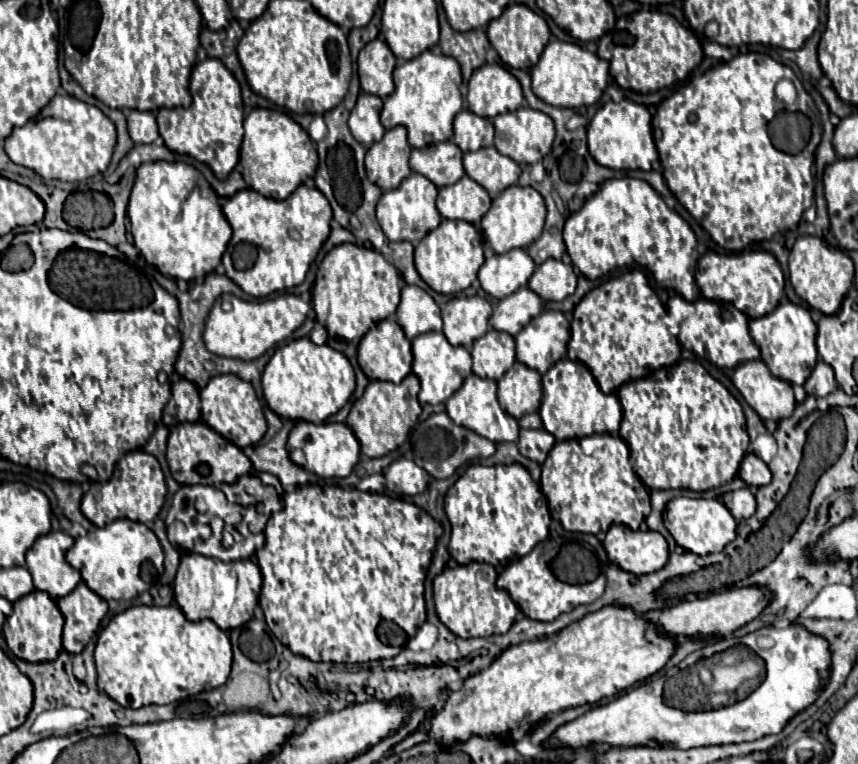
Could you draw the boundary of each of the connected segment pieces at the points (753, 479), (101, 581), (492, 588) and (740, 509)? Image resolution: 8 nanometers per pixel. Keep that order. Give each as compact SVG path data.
M747 454L741 462L739 468L739 476L749 484L749 486L767 486L771 482L771 470L767 468L767 464L755 456L755 454Z
M119 518L103 528L91 528L87 536L75 540L67 560L81 574L83 582L105 600L131 600L145 592L151 584L141 578L143 562L151 562L157 572L163 572L163 550L157 536L145 524L127 518Z
M467 564L445 568L433 580L433 598L439 620L459 638L475 638L475 636L493 636L505 634L517 614L517 604L511 596L495 586L497 572L489 564Z
M741 488L741 490L733 490L727 492L723 496L723 504L727 506L727 510L737 518L737 520L747 520L749 516L753 516L757 502L755 496L749 488Z

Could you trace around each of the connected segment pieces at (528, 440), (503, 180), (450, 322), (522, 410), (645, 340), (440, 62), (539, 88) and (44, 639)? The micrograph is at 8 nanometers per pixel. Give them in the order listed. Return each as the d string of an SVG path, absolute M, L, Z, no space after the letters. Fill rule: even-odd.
M543 428L521 430L519 442L517 442L519 452L523 456L531 458L537 464L543 464L545 462L545 458L549 454L549 450L553 448L553 444L555 444L555 438L547 430L543 430Z
M495 146L479 148L477 152L465 152L463 166L469 178L481 184L491 196L513 186L521 174L521 168L509 156L497 152Z
M481 296L451 298L441 310L445 320L443 334L453 346L473 346L473 340L481 338L489 330L491 304Z
M515 362L509 372L497 382L497 398L501 408L513 418L539 410L541 402L541 374L529 366Z
M639 270L625 272L593 288L575 306L571 322L569 358L589 368L599 388L609 394L623 382L647 376L679 360L681 346L667 330L667 312Z
M425 50L413 60L399 62L393 72L395 90L385 98L381 110L383 126L395 128L405 126L409 132L409 144L413 148L423 148L427 144L437 144L453 136L453 118L463 108L461 96L461 68L453 56L445 56L433 50Z
M551 40L539 62L531 70L533 78L533 92L551 106L565 106L565 108L579 108L595 104L609 80L609 62L601 60L597 54L591 54L589 50L561 40Z
M33 590L21 600L13 602L13 614L7 618L7 628L3 628L9 650L27 662L49 662L55 660L61 652L61 628L63 614L57 608L57 602L41 590Z

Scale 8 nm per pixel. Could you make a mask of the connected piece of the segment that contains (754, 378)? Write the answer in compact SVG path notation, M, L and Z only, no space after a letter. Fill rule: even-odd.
M749 360L735 368L735 388L763 420L783 420L793 414L795 396L787 380L775 378L763 360Z

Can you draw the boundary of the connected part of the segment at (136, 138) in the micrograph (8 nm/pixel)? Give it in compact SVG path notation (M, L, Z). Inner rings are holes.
M127 110L127 126L129 136L133 142L139 144L151 144L159 138L157 122L153 112L141 112L141 110Z

